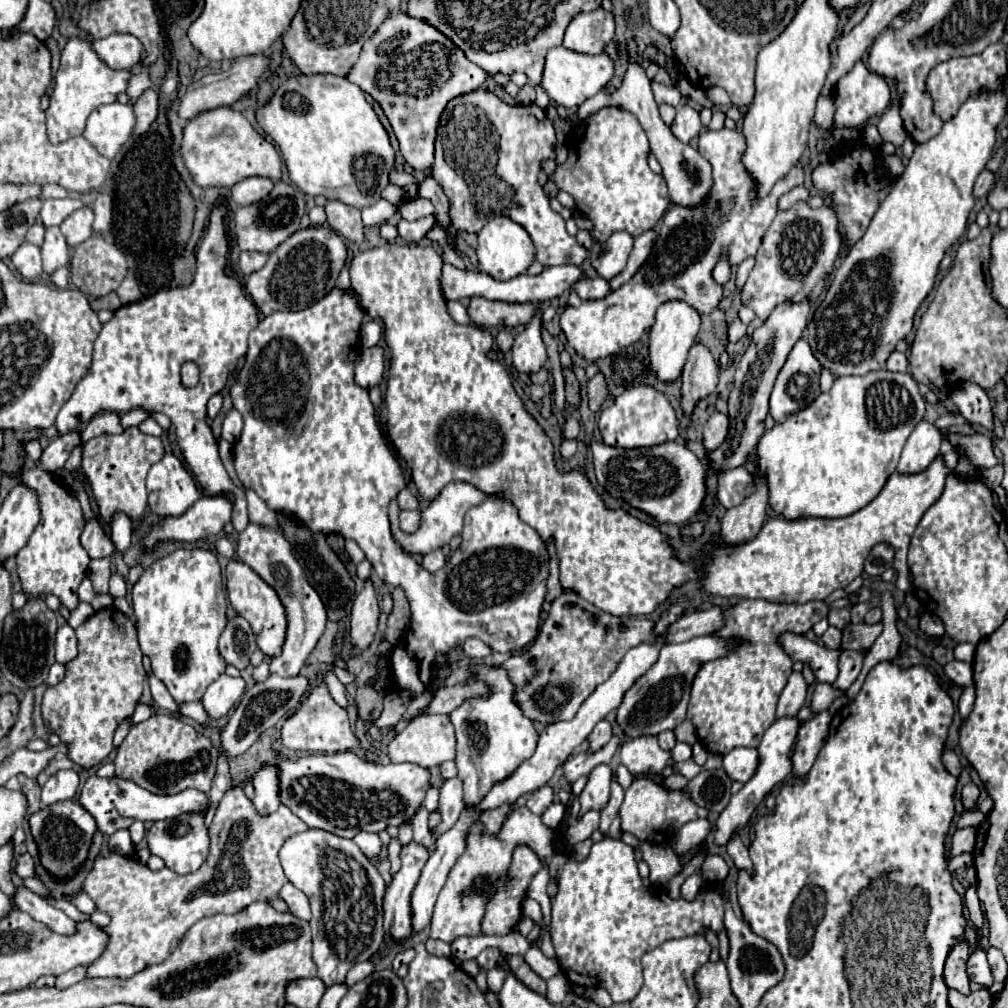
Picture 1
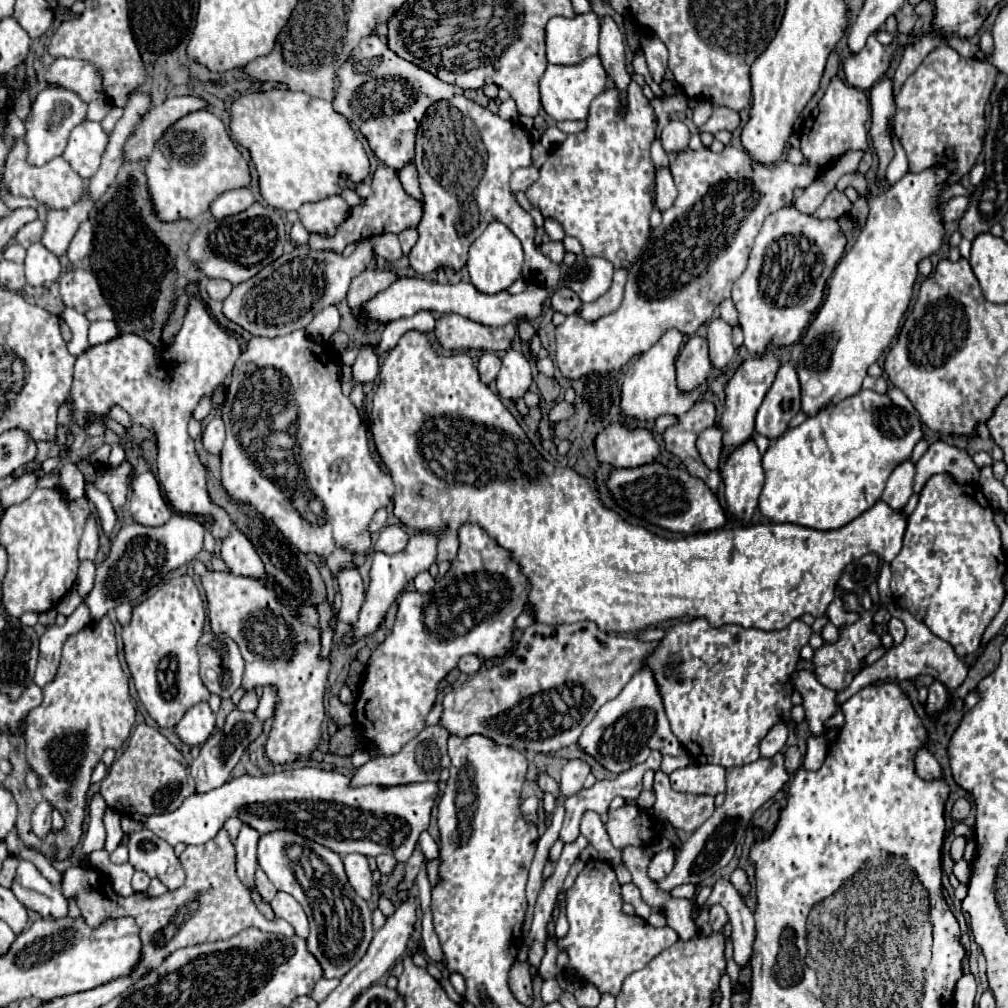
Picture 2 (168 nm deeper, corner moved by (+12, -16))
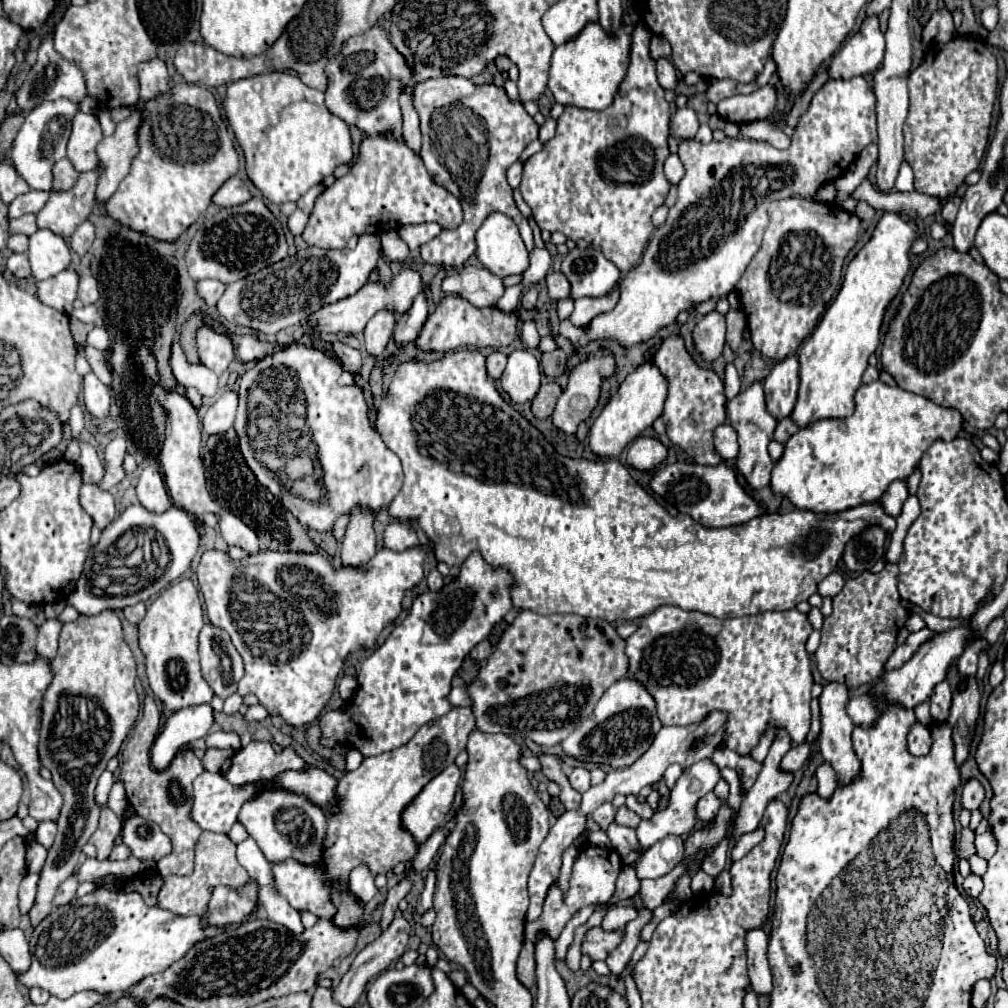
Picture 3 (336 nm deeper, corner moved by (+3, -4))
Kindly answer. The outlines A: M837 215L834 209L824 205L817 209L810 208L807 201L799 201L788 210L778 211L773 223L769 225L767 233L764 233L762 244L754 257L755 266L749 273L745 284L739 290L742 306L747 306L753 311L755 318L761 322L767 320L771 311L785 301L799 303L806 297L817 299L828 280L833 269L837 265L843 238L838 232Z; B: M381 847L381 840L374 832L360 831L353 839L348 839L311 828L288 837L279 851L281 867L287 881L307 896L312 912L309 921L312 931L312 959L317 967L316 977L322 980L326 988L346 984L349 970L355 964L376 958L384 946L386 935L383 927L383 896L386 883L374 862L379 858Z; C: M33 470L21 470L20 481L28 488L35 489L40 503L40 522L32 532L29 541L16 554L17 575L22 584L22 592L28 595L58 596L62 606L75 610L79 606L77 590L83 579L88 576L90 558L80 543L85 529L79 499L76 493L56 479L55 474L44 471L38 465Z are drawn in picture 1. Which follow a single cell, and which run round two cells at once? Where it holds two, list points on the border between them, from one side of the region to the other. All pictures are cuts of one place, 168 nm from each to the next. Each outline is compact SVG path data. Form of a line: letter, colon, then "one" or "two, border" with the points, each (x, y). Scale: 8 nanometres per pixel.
A: one
B: two, border (353, 839), (352, 841), (361, 851), (373, 861)
C: one

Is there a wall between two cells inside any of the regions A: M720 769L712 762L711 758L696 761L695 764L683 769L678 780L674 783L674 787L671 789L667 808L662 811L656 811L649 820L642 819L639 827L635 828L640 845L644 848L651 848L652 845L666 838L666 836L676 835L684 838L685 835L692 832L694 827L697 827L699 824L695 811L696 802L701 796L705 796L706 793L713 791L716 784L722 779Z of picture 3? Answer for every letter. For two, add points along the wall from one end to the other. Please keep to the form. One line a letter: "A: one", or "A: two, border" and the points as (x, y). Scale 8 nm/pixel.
A: one

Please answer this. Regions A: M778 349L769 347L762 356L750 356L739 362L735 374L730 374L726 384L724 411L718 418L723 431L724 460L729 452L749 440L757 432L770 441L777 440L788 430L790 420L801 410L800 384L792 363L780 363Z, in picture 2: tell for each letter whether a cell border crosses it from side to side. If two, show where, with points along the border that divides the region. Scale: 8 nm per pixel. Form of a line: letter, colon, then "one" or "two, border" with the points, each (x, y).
A: two, border (780, 363), (771, 385), (756, 410), (754, 418), (754, 429), (756, 431)

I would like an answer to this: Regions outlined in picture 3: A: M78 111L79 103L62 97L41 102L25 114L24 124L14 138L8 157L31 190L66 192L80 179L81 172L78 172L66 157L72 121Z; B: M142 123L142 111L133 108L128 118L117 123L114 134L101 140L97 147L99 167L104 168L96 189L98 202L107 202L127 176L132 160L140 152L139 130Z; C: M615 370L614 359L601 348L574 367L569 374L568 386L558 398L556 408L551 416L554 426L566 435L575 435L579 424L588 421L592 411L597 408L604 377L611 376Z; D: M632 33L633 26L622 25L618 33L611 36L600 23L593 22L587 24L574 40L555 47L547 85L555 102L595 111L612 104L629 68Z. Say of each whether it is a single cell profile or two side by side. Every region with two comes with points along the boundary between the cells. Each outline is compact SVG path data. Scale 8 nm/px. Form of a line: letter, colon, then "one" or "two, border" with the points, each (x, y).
A: two, border (65, 157), (60, 157), (52, 165), (51, 190)
B: one
C: one
D: one

